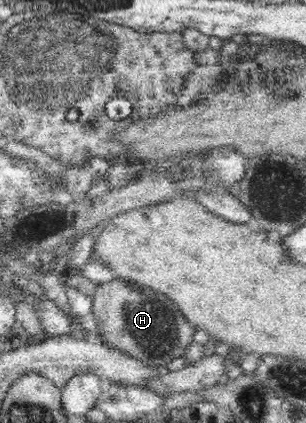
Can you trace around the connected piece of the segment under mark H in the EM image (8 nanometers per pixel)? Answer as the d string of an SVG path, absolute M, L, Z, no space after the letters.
M115 278L98 284L93 295L90 324L95 326L104 344L146 362L150 367L166 370L170 361L183 357L194 337L193 324L184 319L176 303L164 294L136 282Z

